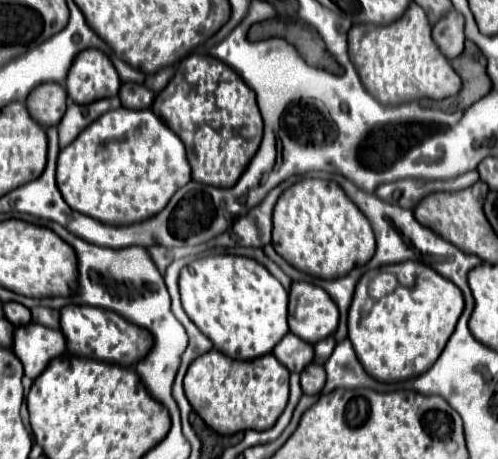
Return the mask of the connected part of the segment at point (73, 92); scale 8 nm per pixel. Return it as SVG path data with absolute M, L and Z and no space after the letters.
M89 49L73 61L65 87L75 103L93 103L93 99L115 97L121 81L111 59L99 49Z

